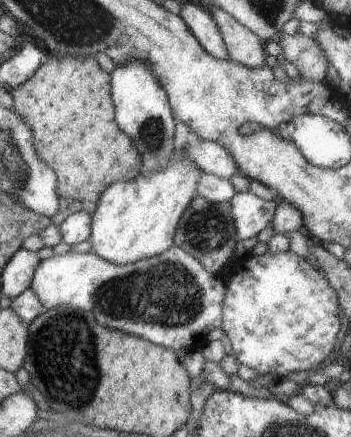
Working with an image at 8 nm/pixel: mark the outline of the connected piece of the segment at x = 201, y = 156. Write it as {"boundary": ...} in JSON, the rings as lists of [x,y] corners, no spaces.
{"boundary":[[[192,138],[185,151],[202,173],[227,179],[238,174],[234,156],[222,144]]]}

